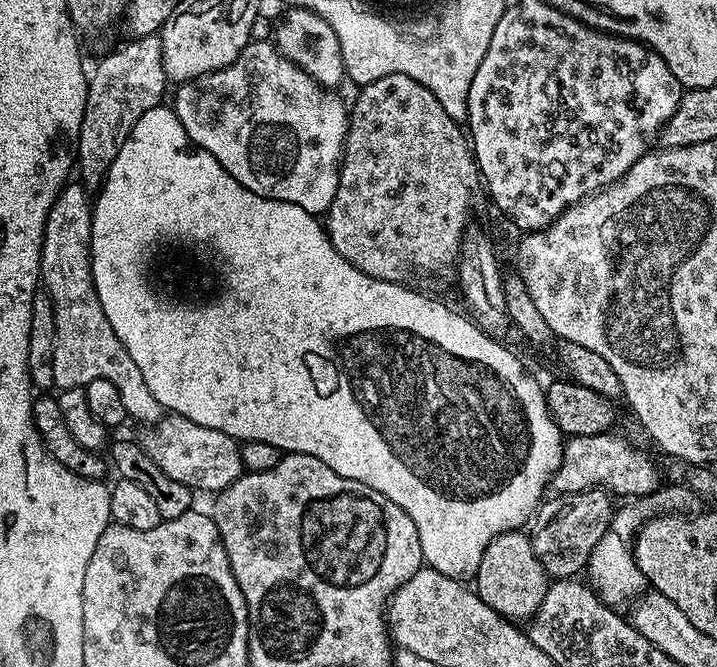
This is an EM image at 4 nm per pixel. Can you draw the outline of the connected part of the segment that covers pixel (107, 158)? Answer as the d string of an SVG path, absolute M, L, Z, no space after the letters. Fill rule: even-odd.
M159 35L138 36L127 41L117 52L112 52L88 76L86 110L82 114L80 137L74 145L78 161L78 176L85 188L99 189L104 183L108 167L118 158L122 142L134 130L134 122L146 114L146 110L161 107L164 87L170 84L164 73L164 59Z

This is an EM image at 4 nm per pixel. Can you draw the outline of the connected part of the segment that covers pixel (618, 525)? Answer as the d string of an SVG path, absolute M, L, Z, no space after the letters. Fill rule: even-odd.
M671 483L671 487L661 486L649 496L641 496L633 499L625 508L615 509L612 522L608 529L602 534L600 541L594 546L588 558L586 567L586 580L593 592L609 606L627 605L636 599L641 592L645 591L646 581L642 570L638 570L636 559L632 556L634 537L640 531L646 520L654 516L670 512L687 513L695 509L698 504L698 497L691 489L681 483ZM588 576L588 577L587 577Z

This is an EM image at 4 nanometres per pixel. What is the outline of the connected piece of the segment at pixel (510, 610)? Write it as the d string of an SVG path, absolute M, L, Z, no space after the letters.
M517 530L498 534L490 546L486 546L486 554L482 554L482 562L478 562L474 583L476 596L501 618L509 622L528 622L542 606L542 598L546 598L550 577L534 554L531 539Z

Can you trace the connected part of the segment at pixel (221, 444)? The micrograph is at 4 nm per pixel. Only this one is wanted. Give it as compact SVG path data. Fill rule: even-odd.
M168 414L156 421L154 430L145 432L148 433L139 437L138 443L144 447L146 454L150 454L150 458L154 458L154 462L158 462L158 466L174 478L174 482L182 482L197 493L220 492L245 471L240 457L241 445L237 440L218 430L210 430L210 426L198 426L198 422L190 422L190 418Z

